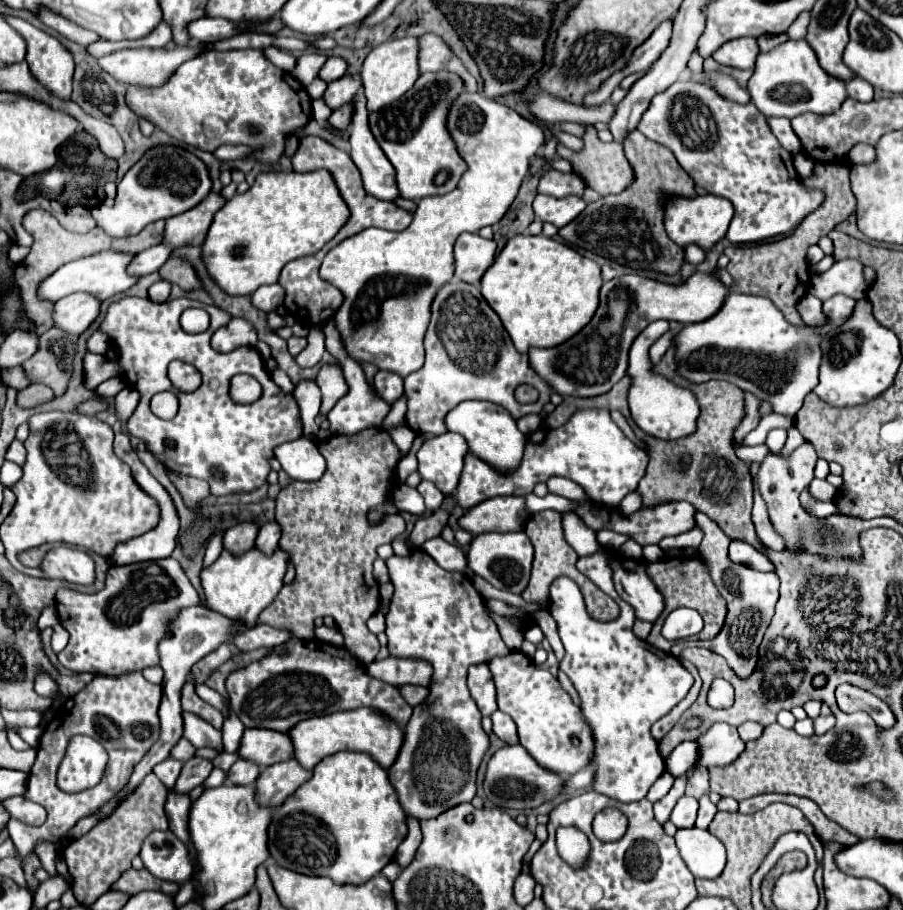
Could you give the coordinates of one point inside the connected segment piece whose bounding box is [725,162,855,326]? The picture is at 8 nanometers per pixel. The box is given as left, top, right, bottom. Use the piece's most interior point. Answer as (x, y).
(779, 270)

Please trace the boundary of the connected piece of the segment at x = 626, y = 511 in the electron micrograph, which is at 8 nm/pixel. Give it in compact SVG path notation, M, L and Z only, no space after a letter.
M629 494L621 500L621 504L617 506L617 510L623 514L623 516L631 516L633 512L637 512L641 508L641 496L639 494Z

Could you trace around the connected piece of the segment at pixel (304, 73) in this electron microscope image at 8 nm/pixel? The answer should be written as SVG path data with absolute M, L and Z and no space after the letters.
M309 52L309 54L303 54L299 56L297 60L297 66L293 70L293 76L303 84L303 86L309 86L309 82L313 82L321 70L321 66L327 62L327 56L325 54L315 54L315 52Z

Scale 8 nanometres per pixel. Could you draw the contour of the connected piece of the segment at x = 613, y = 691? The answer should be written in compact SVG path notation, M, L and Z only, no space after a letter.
M597 552L589 558L577 560L577 570L585 574L591 582L597 582L597 586L609 594L621 608L621 614L613 622L597 622L585 612L583 596L579 586L571 578L557 578L551 584L551 602L549 612L557 622L557 632L561 636L561 642L565 646L565 656L559 662L559 668L571 678L573 686L577 688L581 696L581 710L587 718L587 722L593 728L595 734L595 758L593 768L597 772L595 776L595 790L615 798L619 802L637 802L645 798L653 782L665 772L665 762L657 750L657 742L651 736L651 726L671 712L671 708L685 698L693 684L693 676L683 668L683 664L673 658L671 654L663 650L655 650L651 644L645 644L645 640L639 640L633 634L633 622L635 622L635 610L625 600L619 598L619 594L613 588L613 578L609 570L609 556L603 552Z

